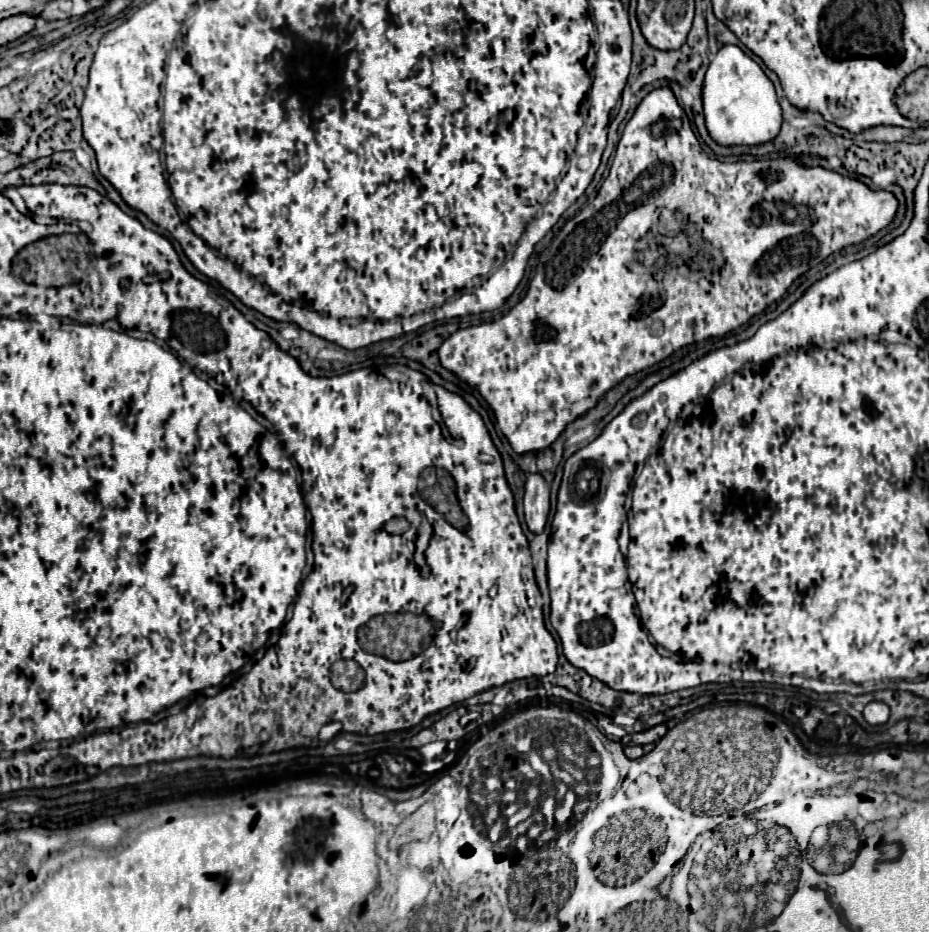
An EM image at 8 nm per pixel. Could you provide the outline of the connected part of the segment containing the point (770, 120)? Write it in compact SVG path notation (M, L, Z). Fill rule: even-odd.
M724 45L710 61L702 85L702 105L708 135L718 145L762 145L780 133L782 109L774 85L762 67L736 45Z

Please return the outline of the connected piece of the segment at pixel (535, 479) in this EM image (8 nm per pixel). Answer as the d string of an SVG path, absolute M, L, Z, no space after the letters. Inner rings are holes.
M540 473L528 475L524 487L524 517L532 533L542 533L550 511L550 491L548 483Z

